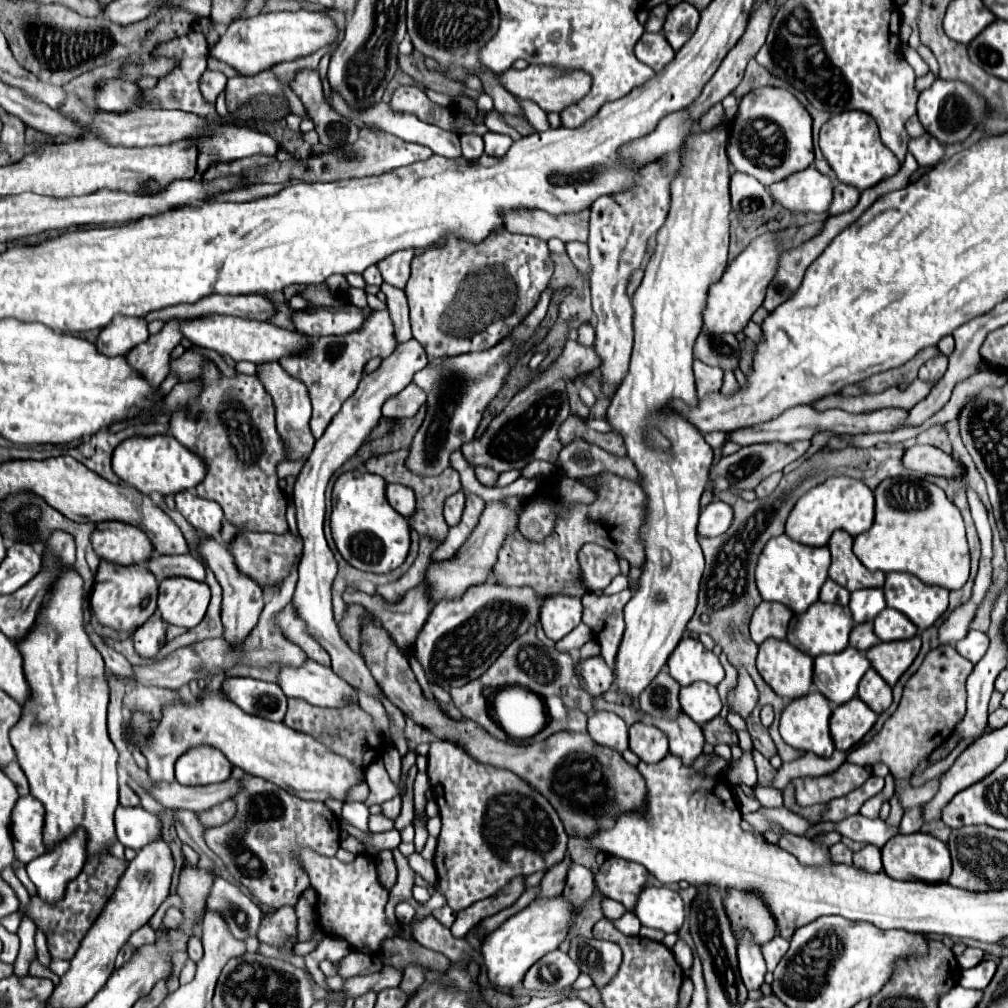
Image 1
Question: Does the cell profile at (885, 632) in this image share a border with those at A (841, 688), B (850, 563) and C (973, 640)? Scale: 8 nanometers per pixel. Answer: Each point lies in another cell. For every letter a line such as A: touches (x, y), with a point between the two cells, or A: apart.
A: apart
B: apart
C: apart

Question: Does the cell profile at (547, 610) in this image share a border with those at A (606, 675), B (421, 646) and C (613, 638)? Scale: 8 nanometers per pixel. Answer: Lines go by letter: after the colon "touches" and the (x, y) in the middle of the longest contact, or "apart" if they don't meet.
A: apart
B: touches (541, 608)
C: touches (582, 609)

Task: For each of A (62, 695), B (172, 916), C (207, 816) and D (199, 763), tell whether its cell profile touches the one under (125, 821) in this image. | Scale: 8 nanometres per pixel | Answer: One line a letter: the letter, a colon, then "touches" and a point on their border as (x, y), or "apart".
A: touches (114, 823)
B: apart
C: apart
D: apart

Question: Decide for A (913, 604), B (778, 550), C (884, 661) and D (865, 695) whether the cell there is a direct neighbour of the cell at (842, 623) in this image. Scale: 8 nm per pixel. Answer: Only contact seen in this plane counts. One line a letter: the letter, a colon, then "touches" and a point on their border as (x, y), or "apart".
A: apart
B: touches (807, 608)
C: apart
D: apart

